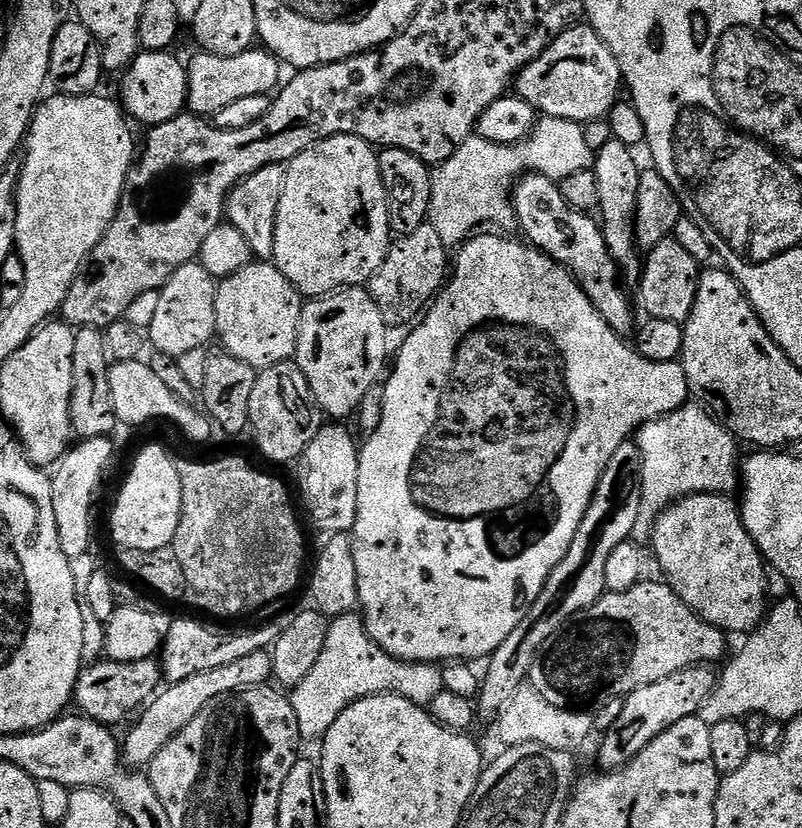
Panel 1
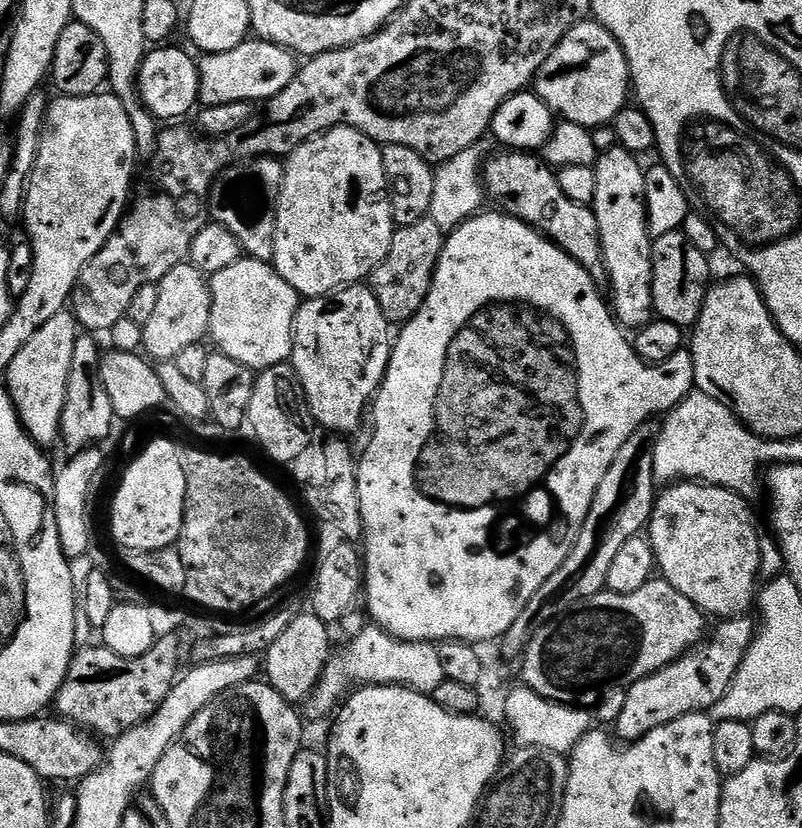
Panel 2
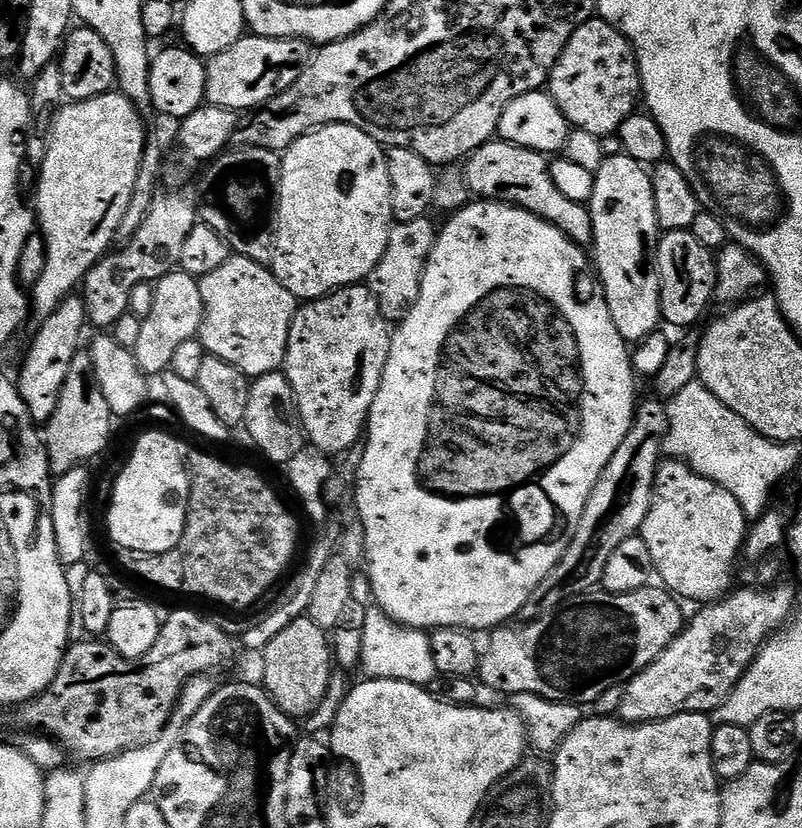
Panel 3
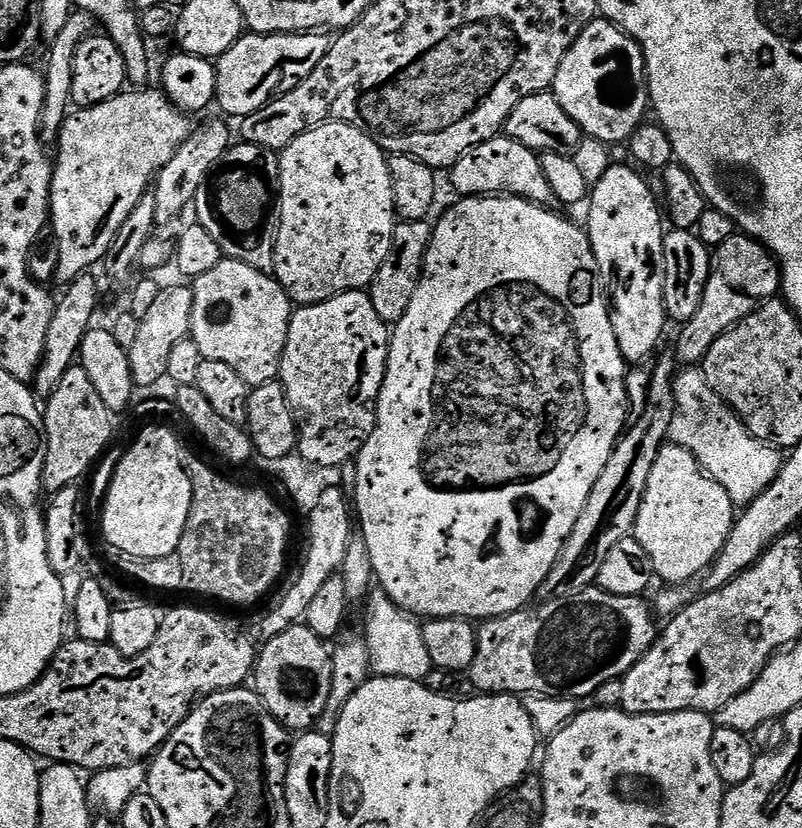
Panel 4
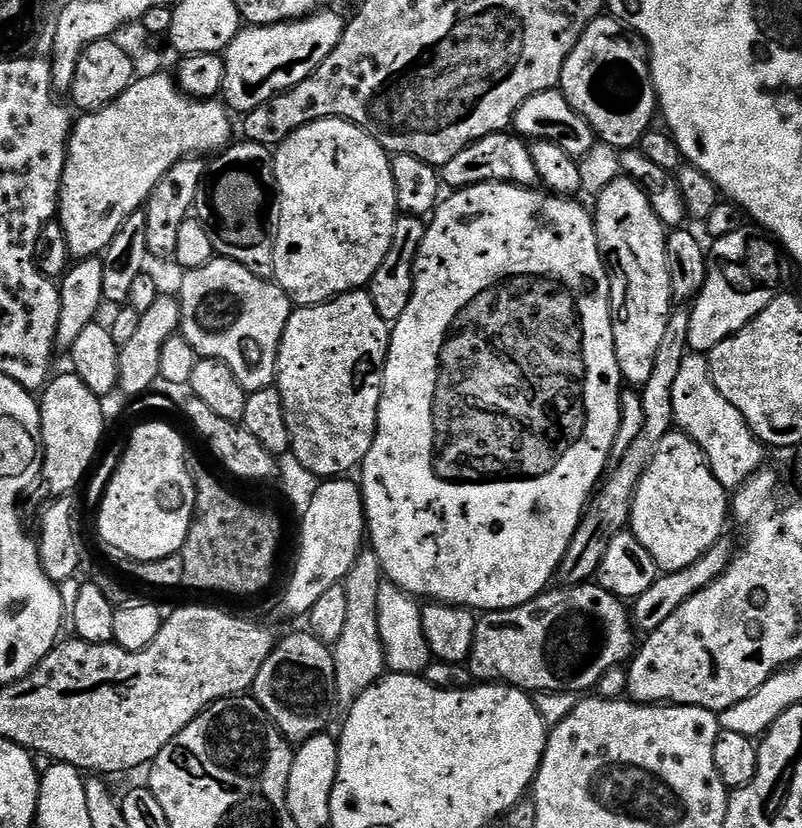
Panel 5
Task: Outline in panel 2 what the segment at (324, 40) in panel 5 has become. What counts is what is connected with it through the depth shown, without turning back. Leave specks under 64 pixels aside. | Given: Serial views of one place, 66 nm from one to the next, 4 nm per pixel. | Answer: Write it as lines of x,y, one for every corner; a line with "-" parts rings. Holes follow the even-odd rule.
249,38
229,52
209,52
198,60
200,69
199,103
204,108
222,106
226,102
266,102
276,96
296,76
298,60
288,49
269,40

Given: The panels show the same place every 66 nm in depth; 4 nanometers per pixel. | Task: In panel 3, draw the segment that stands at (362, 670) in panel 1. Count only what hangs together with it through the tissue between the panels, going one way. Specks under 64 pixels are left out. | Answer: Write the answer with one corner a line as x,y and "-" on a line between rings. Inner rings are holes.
375,606
369,608
368,617
364,620
364,633
360,636
360,664
364,667
363,675
373,680
397,680
398,682
410,682
411,684
418,684
421,686
431,685
432,681
436,679
438,673
434,666
434,653
430,650
429,633
419,628
408,628
404,624
396,623
396,621
390,619
380,608

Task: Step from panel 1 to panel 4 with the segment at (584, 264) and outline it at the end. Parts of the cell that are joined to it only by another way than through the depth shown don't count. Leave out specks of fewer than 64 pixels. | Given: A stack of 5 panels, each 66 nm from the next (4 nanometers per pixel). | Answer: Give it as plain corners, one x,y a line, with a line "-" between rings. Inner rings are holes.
501,134
492,140
474,146
450,170
452,188
460,198
470,196
517,196
529,200
531,204
551,205
556,200
546,174
542,174
540,156
532,149
522,146
522,142
513,140
507,134

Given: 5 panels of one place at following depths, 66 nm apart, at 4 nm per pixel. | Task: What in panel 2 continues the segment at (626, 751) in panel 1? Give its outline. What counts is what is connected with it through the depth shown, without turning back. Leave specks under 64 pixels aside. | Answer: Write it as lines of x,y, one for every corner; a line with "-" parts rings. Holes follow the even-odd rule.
733,618
720,620
717,625
710,632
713,640
705,639
679,656
673,664
666,665
662,670
628,687
626,706
622,709
622,714
618,714
614,725
617,741
641,740
646,734
650,734
650,730
658,730
658,726
666,726
686,714
707,713
719,702
722,694
726,694
734,674
738,674
738,666
742,666
746,650
752,645
754,624
748,618

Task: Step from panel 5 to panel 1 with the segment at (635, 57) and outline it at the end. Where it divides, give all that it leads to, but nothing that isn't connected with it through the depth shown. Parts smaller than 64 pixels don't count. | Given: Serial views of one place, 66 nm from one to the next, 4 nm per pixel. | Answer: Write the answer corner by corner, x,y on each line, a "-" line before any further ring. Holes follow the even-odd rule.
573,26
534,62
520,71
514,81
515,91
530,102
537,113
563,120
575,120
583,126
589,120
602,120
622,96
622,77
616,56
610,54
610,46
598,38
591,26

